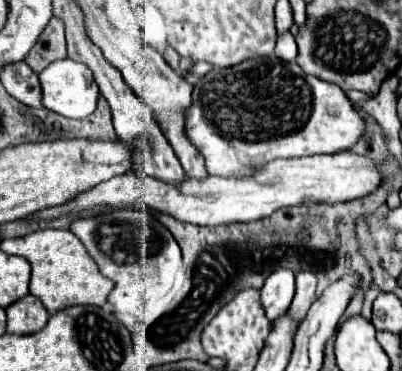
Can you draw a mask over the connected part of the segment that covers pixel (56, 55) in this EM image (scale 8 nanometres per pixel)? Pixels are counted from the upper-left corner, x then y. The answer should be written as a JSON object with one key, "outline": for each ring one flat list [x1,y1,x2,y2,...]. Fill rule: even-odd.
{"outline":[[53,17,49,21,49,25,45,27,45,31,41,33,37,45,25,57,25,63,35,73,41,73,49,63,53,63,57,59,65,59,65,57,67,57,67,51,65,51,65,25,59,17]]}

